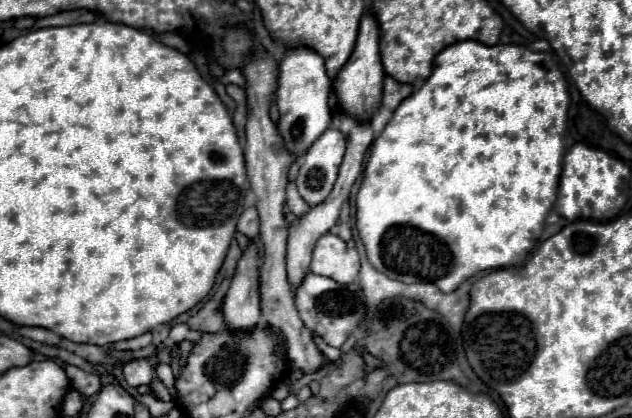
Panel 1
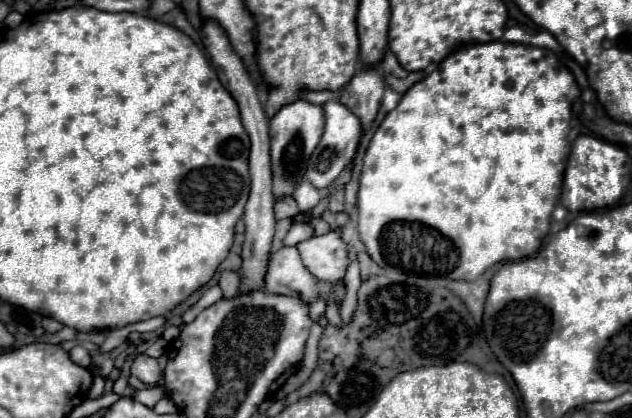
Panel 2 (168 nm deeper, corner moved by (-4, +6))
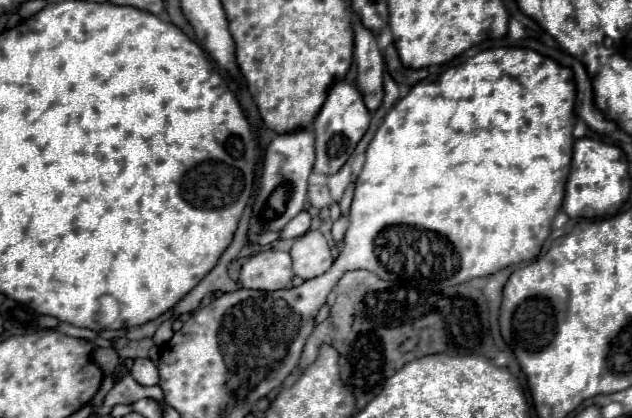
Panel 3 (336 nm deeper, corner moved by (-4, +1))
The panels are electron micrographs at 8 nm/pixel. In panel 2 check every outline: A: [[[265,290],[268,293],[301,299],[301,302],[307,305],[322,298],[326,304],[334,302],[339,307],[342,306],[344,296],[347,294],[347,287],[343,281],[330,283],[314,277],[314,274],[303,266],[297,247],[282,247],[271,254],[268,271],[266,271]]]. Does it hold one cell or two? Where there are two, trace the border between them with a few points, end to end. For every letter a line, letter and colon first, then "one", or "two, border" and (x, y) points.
A: one

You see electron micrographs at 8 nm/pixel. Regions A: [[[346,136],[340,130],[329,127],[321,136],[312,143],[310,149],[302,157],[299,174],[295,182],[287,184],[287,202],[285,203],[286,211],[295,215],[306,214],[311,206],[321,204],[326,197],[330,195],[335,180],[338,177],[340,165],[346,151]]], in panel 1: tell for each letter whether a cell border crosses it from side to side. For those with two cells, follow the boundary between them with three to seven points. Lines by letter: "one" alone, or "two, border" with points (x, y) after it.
A: two, border (295, 182), (298, 194), (310, 207)

